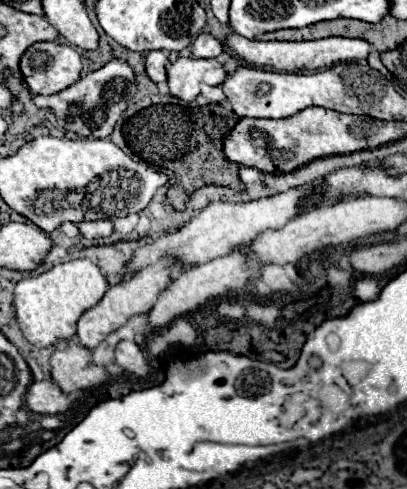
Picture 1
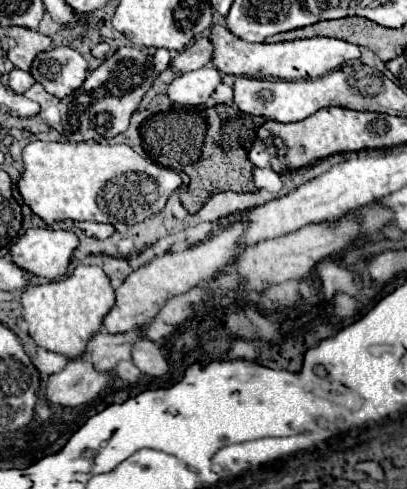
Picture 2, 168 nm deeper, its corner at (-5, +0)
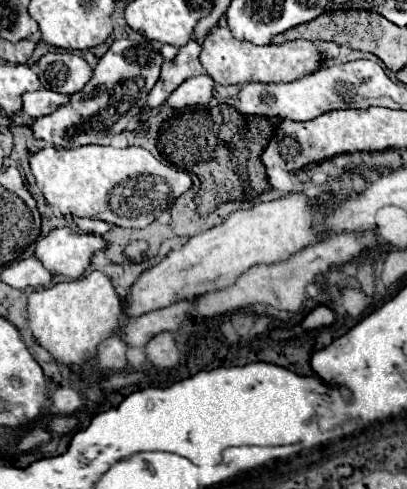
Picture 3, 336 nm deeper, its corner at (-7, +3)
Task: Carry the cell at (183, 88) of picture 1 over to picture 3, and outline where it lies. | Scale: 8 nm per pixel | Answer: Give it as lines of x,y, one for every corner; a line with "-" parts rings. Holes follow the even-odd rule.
207,75
191,77
183,81
179,89
175,89
175,93
171,93
171,97
167,99
167,105
171,109
183,109
191,105
209,105
213,97
213,85
215,83

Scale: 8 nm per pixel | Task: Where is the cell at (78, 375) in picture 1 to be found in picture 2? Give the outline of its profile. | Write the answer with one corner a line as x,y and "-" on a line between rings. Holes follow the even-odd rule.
101,330
87,342
85,358
91,360
97,372
113,372
117,362
131,358
131,346
135,338
137,338
137,330
117,336
111,336

